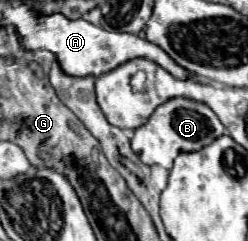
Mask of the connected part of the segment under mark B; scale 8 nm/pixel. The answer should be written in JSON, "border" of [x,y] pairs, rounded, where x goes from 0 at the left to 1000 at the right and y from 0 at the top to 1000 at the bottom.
{"border":[[[690,407],[665,432],[649,432],[617,481],[593,498],[593,515],[560,523],[528,573],[528,614],[593,689],[657,689],[673,705],[698,697],[698,664],[730,631],[802,631],[810,614],[843,606],[859,581],[907,556],[907,523],[883,506],[867,465],[794,415],[762,407]]]}

